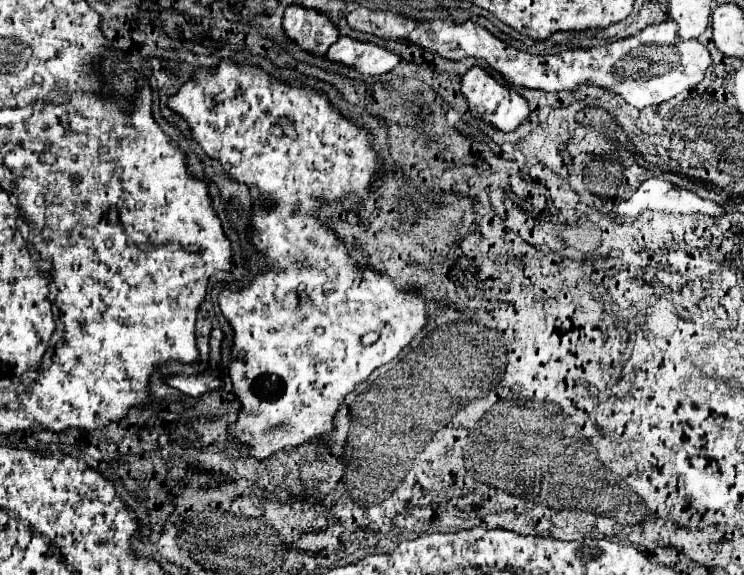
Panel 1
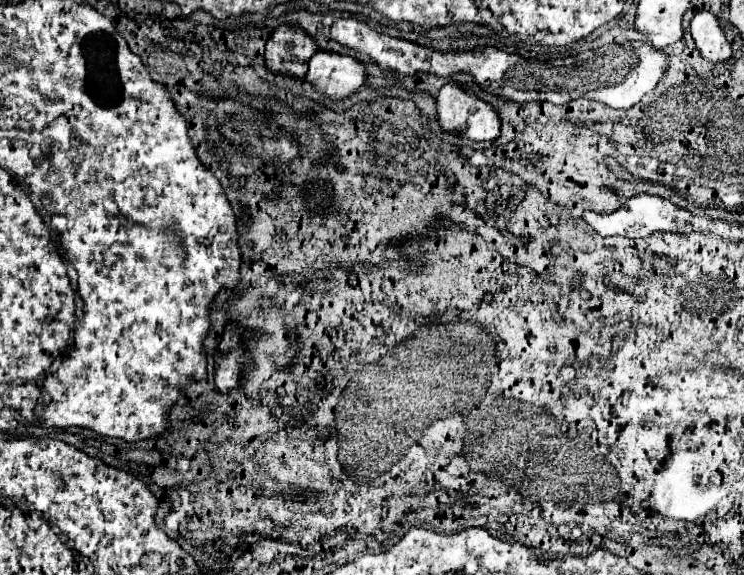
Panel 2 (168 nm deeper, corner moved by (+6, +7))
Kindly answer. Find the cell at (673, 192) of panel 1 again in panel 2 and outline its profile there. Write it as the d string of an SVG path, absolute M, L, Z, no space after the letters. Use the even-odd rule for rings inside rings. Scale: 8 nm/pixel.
M635 195L627 201L627 205L623 205L621 209L617 209L611 215L599 215L595 211L585 211L581 215L581 219L591 225L593 231L597 231L601 237L613 237L613 235L621 235L621 237L629 237L629 239L639 239L639 237L649 237L655 231L671 231L671 233L691 233L691 231L717 231L719 223L717 221L709 221L705 217L695 217L679 207L675 207L673 203L669 203L667 199L661 197L653 197L653 195Z

